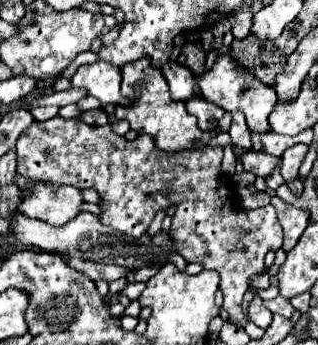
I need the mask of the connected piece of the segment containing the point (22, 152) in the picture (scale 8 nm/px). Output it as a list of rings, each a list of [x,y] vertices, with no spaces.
[[[55,116],[45,122],[35,122],[35,126],[25,130],[23,138],[19,138],[17,142],[17,174],[27,176],[33,182],[47,182],[55,188],[65,184],[71,184],[75,188],[95,188],[101,196],[101,210],[103,210],[99,218],[107,222],[107,226],[113,226],[115,230],[121,230],[125,234],[131,236],[143,234],[143,230],[147,230],[149,220],[157,214],[157,210],[175,204],[177,212],[173,216],[171,236],[179,246],[179,254],[187,262],[201,262],[203,268],[217,270],[221,274],[221,292],[225,296],[223,310],[229,314],[231,324],[243,328],[249,322],[249,316],[241,308],[243,294],[249,288],[249,278],[253,274],[263,272],[265,268],[263,260],[269,250],[281,248],[283,230],[279,226],[275,208],[271,204],[257,210],[241,210],[233,206],[235,200],[231,198],[231,188],[229,188],[231,184],[221,174],[221,170],[217,170],[221,166],[221,158],[223,158],[223,148],[179,150],[169,154],[159,150],[151,136],[139,134],[133,142],[127,142],[125,136],[113,132],[111,124],[89,126],[77,118],[65,120],[61,116]]]

